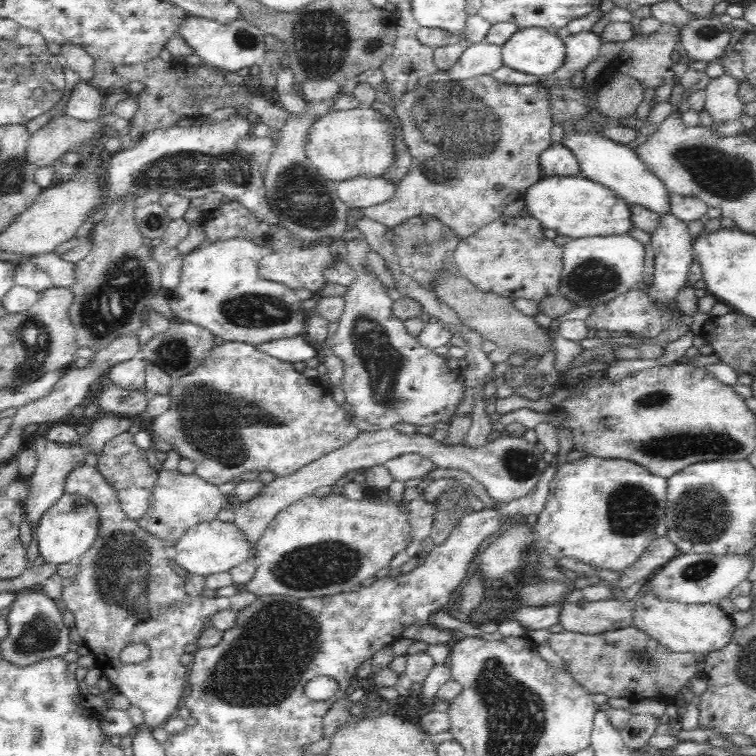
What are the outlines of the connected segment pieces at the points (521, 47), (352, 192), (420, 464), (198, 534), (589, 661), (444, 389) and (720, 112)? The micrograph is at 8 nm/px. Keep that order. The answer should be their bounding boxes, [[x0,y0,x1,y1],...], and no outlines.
[[501,28,566,79],[337,177,397,209],[384,454,434,483],[175,520,257,577],[547,627,701,702],[324,239,466,433],[705,71,743,123]]

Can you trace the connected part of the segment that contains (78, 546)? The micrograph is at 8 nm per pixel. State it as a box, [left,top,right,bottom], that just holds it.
[36,492,100,564]

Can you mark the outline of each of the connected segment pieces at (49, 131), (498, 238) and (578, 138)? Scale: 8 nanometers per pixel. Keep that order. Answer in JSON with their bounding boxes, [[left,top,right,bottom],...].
[[26,113,130,168],[455,214,563,301],[561,129,671,216]]

